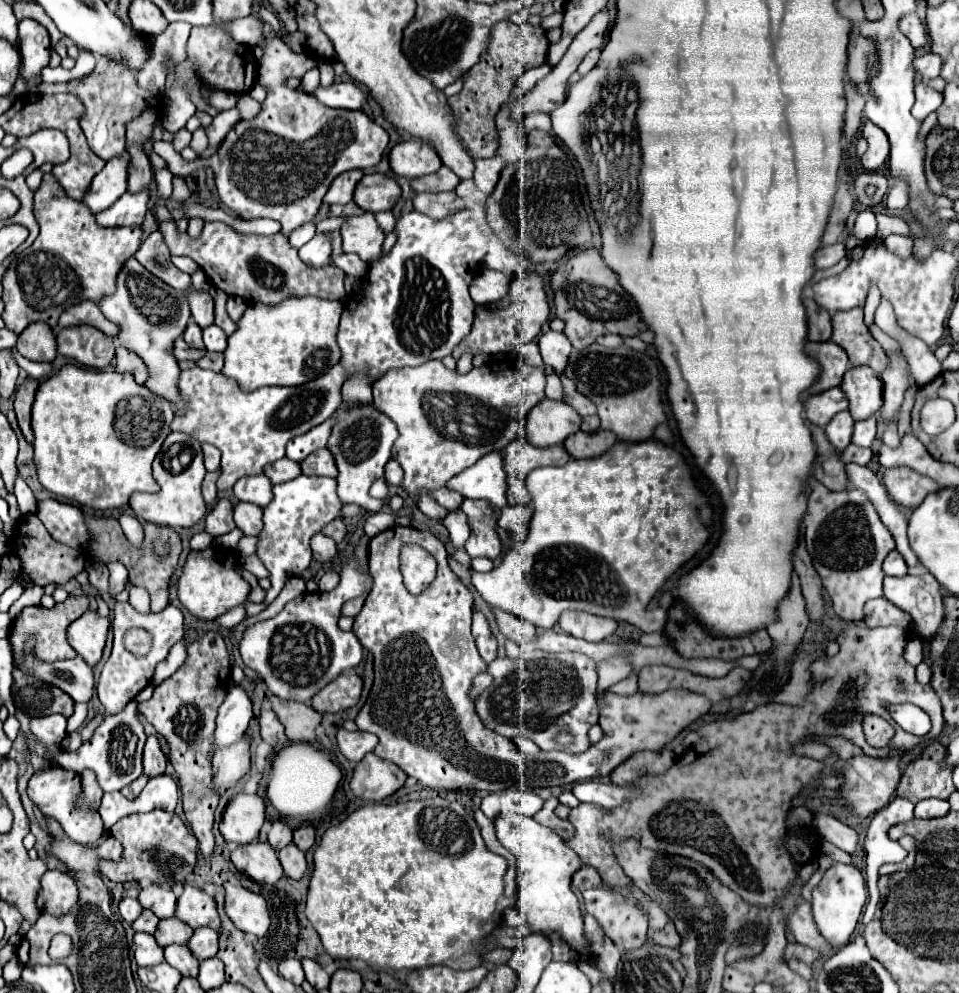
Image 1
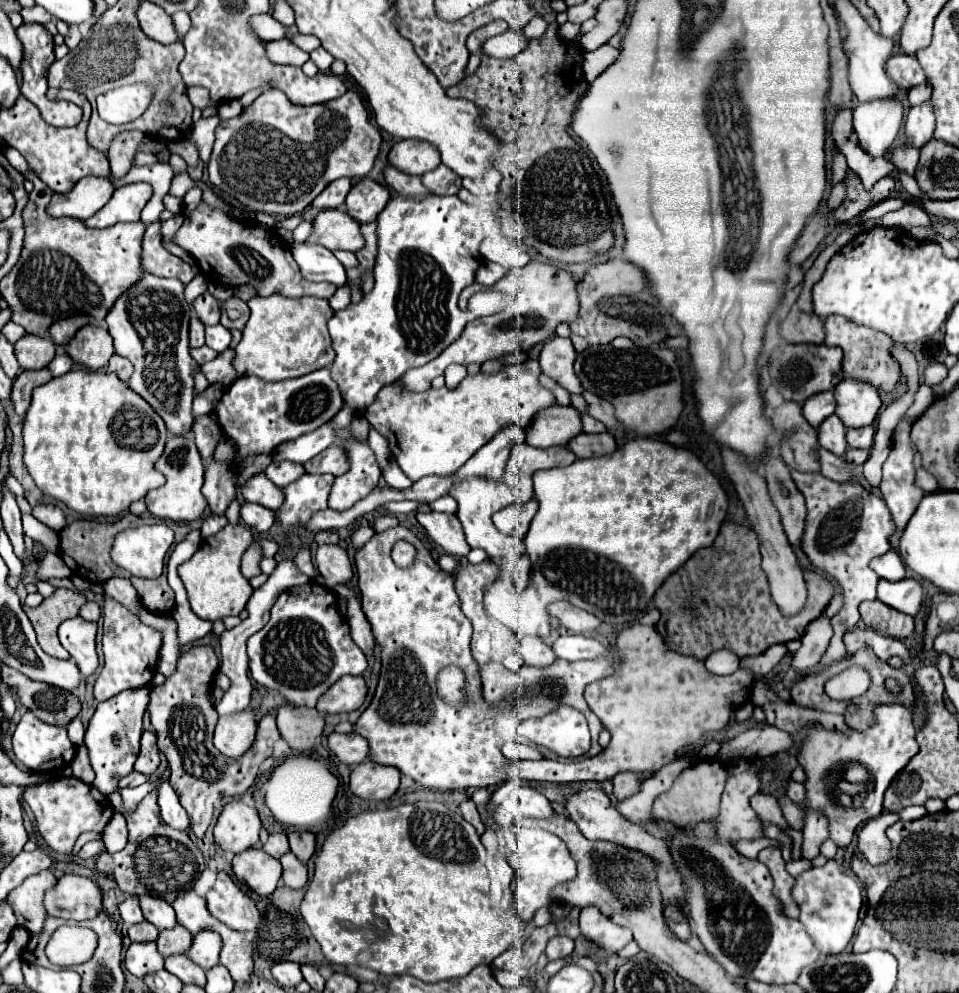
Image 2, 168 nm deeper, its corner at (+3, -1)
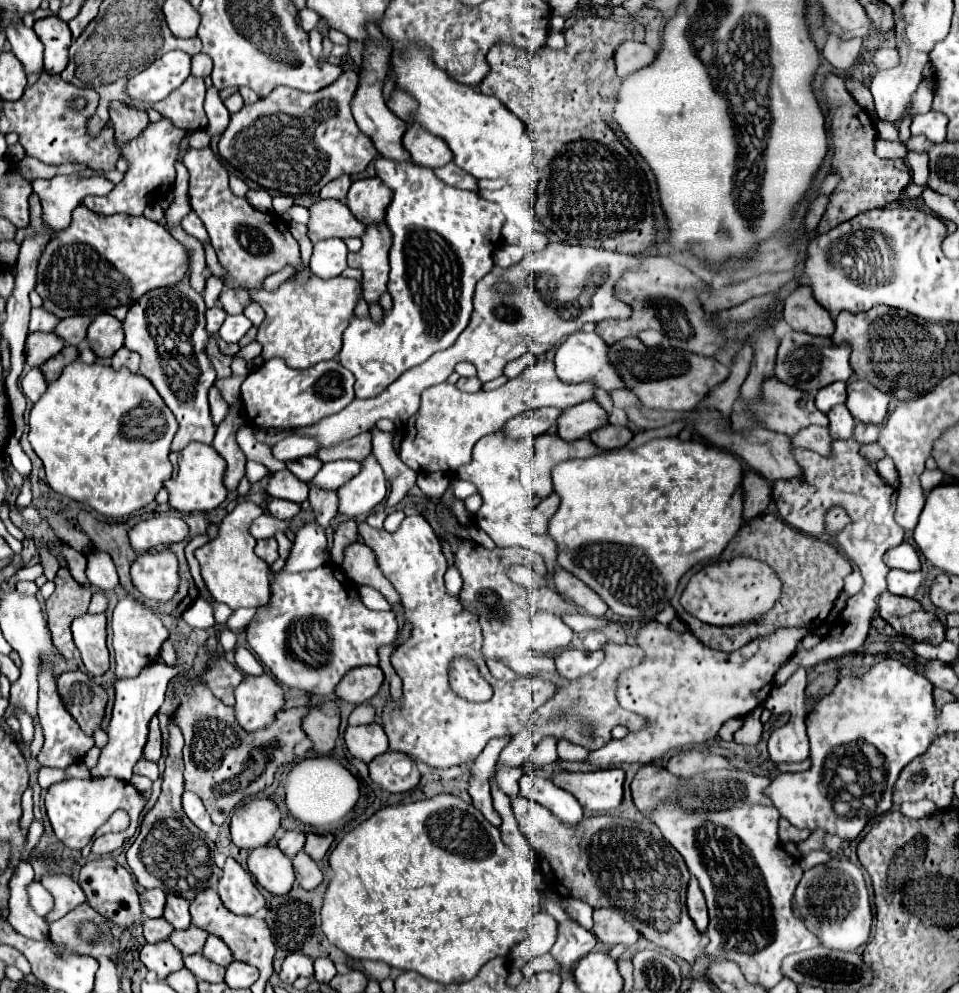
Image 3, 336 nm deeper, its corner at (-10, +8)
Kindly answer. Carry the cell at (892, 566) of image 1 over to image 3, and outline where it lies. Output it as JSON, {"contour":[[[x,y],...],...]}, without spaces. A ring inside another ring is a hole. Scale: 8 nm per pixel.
{"contour":[[[900,543],[886,551],[884,561],[890,569],[902,569],[902,571],[920,571],[920,557],[916,549],[908,543]]]}

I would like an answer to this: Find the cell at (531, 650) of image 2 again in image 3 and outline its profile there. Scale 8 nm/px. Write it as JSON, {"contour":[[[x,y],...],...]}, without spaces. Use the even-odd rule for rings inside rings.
{"contour":[[[566,649],[556,655],[556,669],[566,679],[578,679],[578,677],[594,671],[602,663],[602,659],[604,659],[602,651],[584,653],[584,651],[576,651],[576,649]]]}

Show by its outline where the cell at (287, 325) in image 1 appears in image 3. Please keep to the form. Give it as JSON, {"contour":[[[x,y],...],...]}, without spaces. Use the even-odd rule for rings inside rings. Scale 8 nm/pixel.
{"contour":[[[310,269],[284,281],[274,291],[250,291],[266,311],[256,341],[262,343],[262,357],[282,357],[294,369],[306,369],[320,361],[334,359],[342,349],[342,333],[350,323],[354,307],[362,297],[362,283],[356,279],[320,279]]]}

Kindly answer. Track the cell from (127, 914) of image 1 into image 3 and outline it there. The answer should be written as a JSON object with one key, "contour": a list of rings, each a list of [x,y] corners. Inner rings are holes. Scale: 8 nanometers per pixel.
{"contour":[[[162,889],[142,891],[140,901],[142,901],[142,911],[148,919],[162,917],[162,911],[164,911],[164,905],[166,905],[166,893]]]}

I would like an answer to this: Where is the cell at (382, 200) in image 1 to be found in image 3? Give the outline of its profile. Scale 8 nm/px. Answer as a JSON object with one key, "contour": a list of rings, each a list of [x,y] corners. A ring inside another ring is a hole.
{"contour":[[[372,177],[352,183],[346,205],[350,207],[352,215],[364,225],[378,225],[384,223],[386,207],[390,205],[390,201],[392,191],[382,181],[378,181],[378,177]]]}

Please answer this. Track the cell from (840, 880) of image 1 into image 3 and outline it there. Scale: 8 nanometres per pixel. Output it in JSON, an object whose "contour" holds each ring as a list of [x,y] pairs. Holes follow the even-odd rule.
{"contour":[[[834,857],[828,863],[804,871],[792,897],[792,907],[826,949],[856,951],[870,937],[872,909],[868,901],[868,889],[862,871],[848,859]]]}

